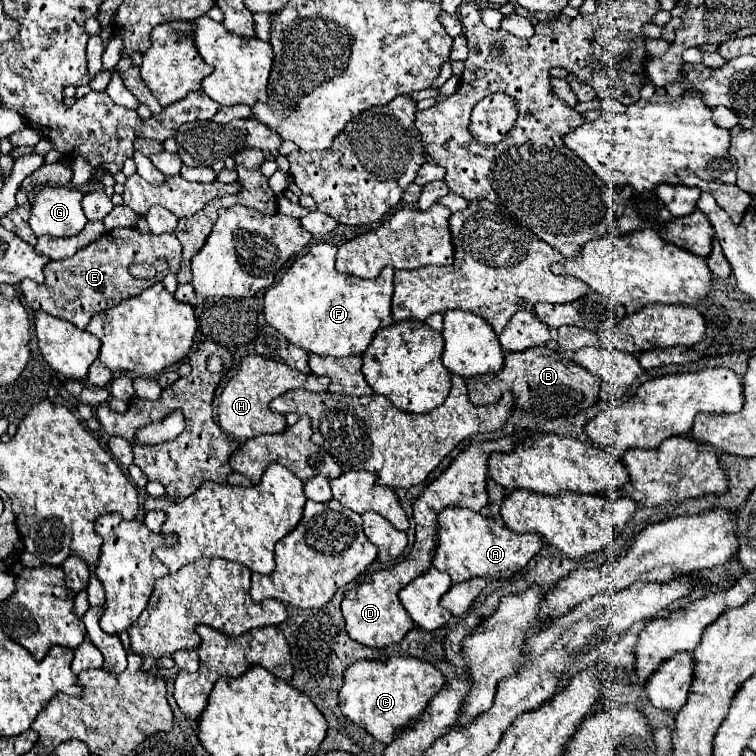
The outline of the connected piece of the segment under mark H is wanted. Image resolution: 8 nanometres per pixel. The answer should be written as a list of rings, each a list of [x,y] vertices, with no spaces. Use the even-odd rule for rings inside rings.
[[[247,355],[239,363],[239,371],[227,381],[227,385],[221,391],[219,405],[217,405],[217,419],[221,429],[227,435],[233,435],[235,441],[247,441],[257,435],[273,435],[281,433],[287,425],[285,419],[277,413],[269,411],[269,403],[283,395],[289,389],[311,389],[311,391],[325,391],[329,385],[329,377],[317,377],[317,375],[303,375],[285,363],[265,359],[261,355]]]

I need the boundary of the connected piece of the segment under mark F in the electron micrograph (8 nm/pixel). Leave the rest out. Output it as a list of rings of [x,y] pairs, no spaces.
[[[331,243],[311,245],[309,251],[293,261],[293,265],[283,275],[281,283],[269,287],[265,291],[263,311],[265,321],[275,327],[287,341],[305,349],[307,353],[315,353],[321,357],[347,357],[347,355],[363,355],[375,333],[381,327],[393,325],[391,319],[391,297],[393,297],[393,267],[385,267],[377,279],[357,279],[351,275],[341,275],[335,269],[335,253],[337,247]]]

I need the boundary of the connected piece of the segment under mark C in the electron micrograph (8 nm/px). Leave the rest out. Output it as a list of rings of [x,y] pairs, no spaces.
[[[389,657],[389,659],[361,659],[345,671],[343,687],[339,689],[339,709],[341,713],[363,727],[381,743],[389,745],[395,733],[417,721],[431,701],[431,697],[443,689],[443,673],[417,657]]]

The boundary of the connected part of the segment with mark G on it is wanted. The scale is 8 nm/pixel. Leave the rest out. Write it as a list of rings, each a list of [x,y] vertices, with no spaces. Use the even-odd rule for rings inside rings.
[[[43,187],[31,207],[33,233],[49,237],[73,237],[87,225],[81,209],[83,193],[73,187]]]

